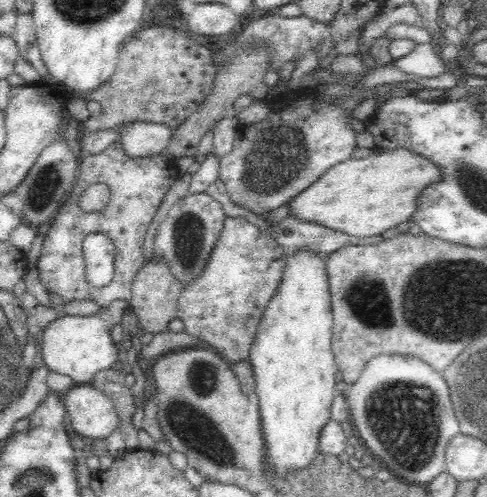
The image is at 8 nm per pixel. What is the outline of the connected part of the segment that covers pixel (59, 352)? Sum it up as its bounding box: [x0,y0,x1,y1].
[40,300,130,385]

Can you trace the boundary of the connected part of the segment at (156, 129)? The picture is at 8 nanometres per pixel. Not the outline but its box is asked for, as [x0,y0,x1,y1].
[120,123,173,160]

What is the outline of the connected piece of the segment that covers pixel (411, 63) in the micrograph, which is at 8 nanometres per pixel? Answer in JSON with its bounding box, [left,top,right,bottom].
[392,43,448,78]

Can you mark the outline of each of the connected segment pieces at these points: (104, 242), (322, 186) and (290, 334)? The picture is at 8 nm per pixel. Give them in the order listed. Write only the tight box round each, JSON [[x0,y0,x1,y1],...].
[[83,232,115,288],[289,149,441,238],[249,250,338,479]]

